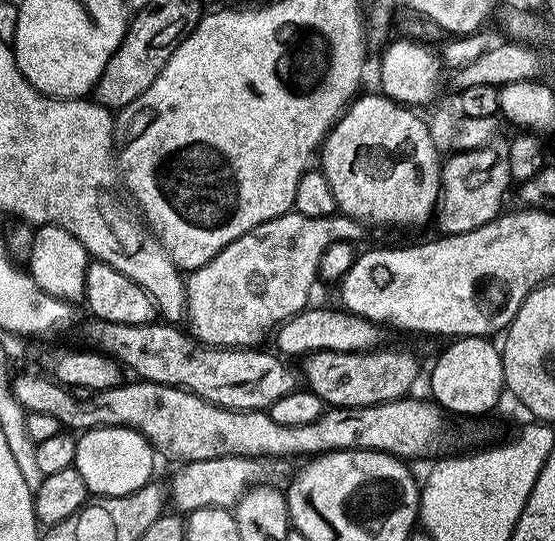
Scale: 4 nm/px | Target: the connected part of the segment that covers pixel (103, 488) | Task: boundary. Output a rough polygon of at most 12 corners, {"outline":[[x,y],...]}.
{"outline":[[113,426],[77,439],[74,466],[91,495],[151,485],[156,450]]}

